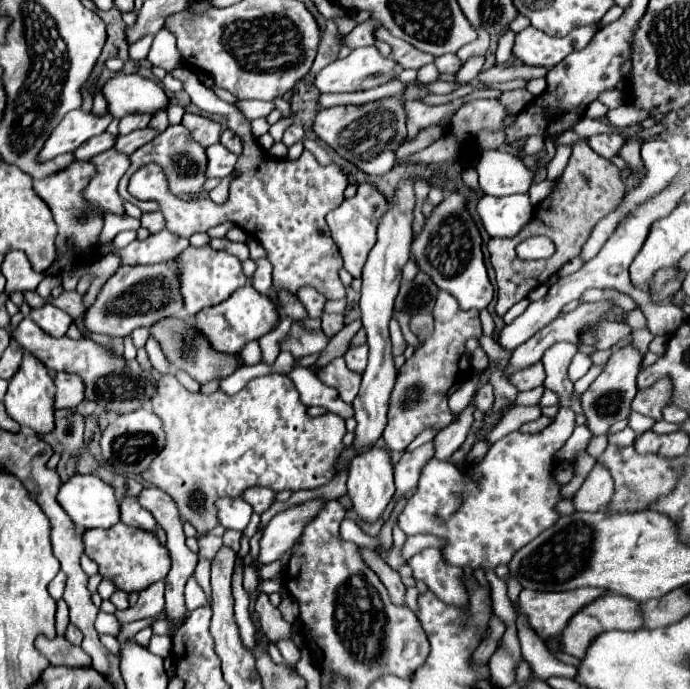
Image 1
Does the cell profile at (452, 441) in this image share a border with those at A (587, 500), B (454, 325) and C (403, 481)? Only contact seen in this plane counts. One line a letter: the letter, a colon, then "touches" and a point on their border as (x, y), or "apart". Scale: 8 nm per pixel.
A: apart
B: touches (450, 424)
C: touches (433, 448)

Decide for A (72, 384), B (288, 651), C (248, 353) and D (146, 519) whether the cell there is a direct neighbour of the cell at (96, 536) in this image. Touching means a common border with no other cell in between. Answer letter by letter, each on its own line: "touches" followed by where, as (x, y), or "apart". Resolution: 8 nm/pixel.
A: apart
B: apart
C: apart
D: touches (136, 527)

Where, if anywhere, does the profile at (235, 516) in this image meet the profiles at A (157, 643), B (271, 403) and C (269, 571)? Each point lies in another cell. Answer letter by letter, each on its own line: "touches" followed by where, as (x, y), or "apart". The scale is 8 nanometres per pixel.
A: apart
B: touches (216, 506)
C: apart

